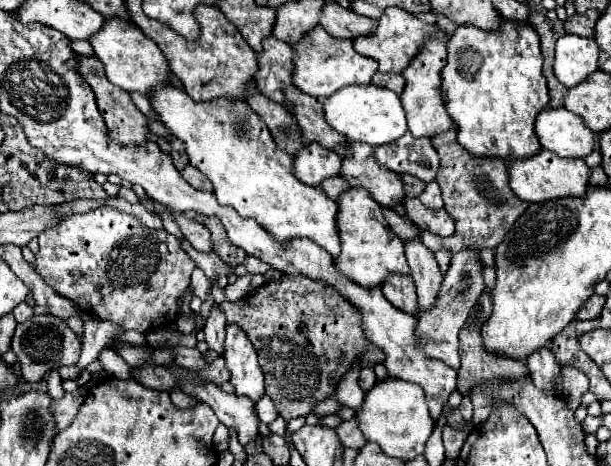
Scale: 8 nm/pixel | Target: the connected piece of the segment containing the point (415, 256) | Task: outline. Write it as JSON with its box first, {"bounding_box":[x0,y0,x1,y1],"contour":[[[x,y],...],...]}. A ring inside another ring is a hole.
{"bounding_box":[405,237,443,313],"contour":[[[419,237],[405,243],[405,255],[411,269],[409,275],[413,277],[417,287],[419,313],[423,313],[423,309],[431,309],[431,305],[435,303],[435,293],[439,293],[439,285],[443,283],[443,273],[439,271],[435,253],[429,251],[419,241]]]}

